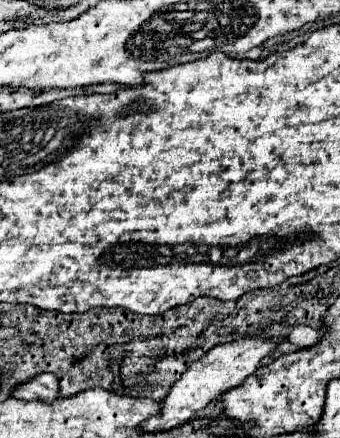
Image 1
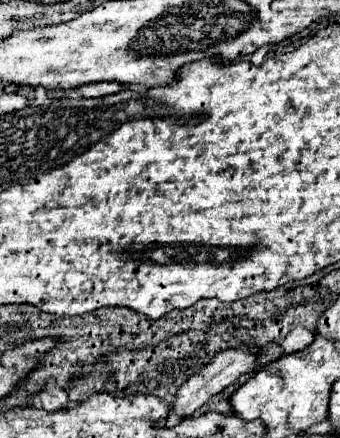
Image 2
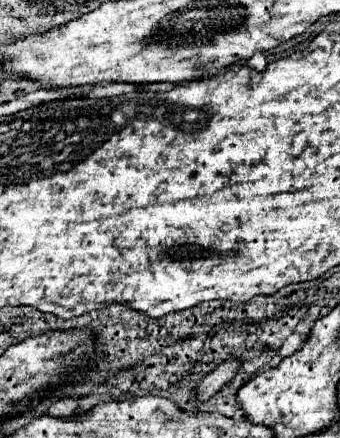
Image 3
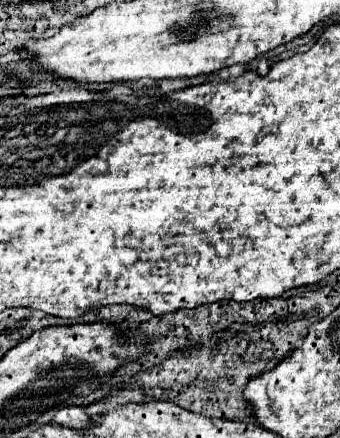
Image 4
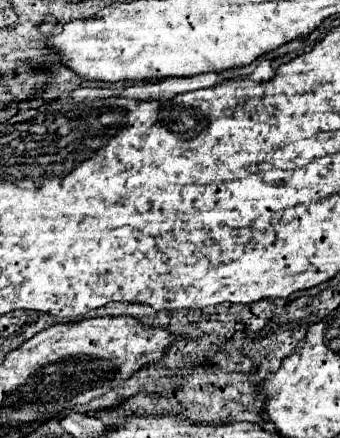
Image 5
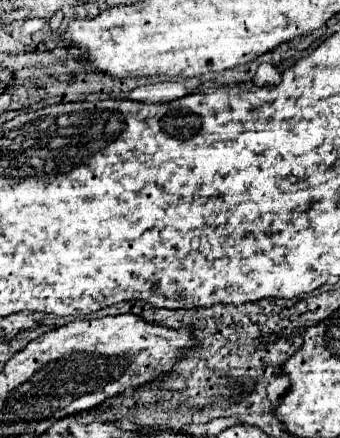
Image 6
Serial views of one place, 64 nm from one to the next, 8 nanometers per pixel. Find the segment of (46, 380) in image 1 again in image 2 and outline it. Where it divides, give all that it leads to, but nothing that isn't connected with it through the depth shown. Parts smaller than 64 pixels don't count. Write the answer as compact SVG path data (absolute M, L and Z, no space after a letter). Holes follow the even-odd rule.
M54 380L46 382L46 388L44 388L44 392L38 394L38 398L42 402L42 408L48 410L48 412L54 412L54 410L60 410L60 408L68 408L68 404L70 404L68 392L58 388Z

